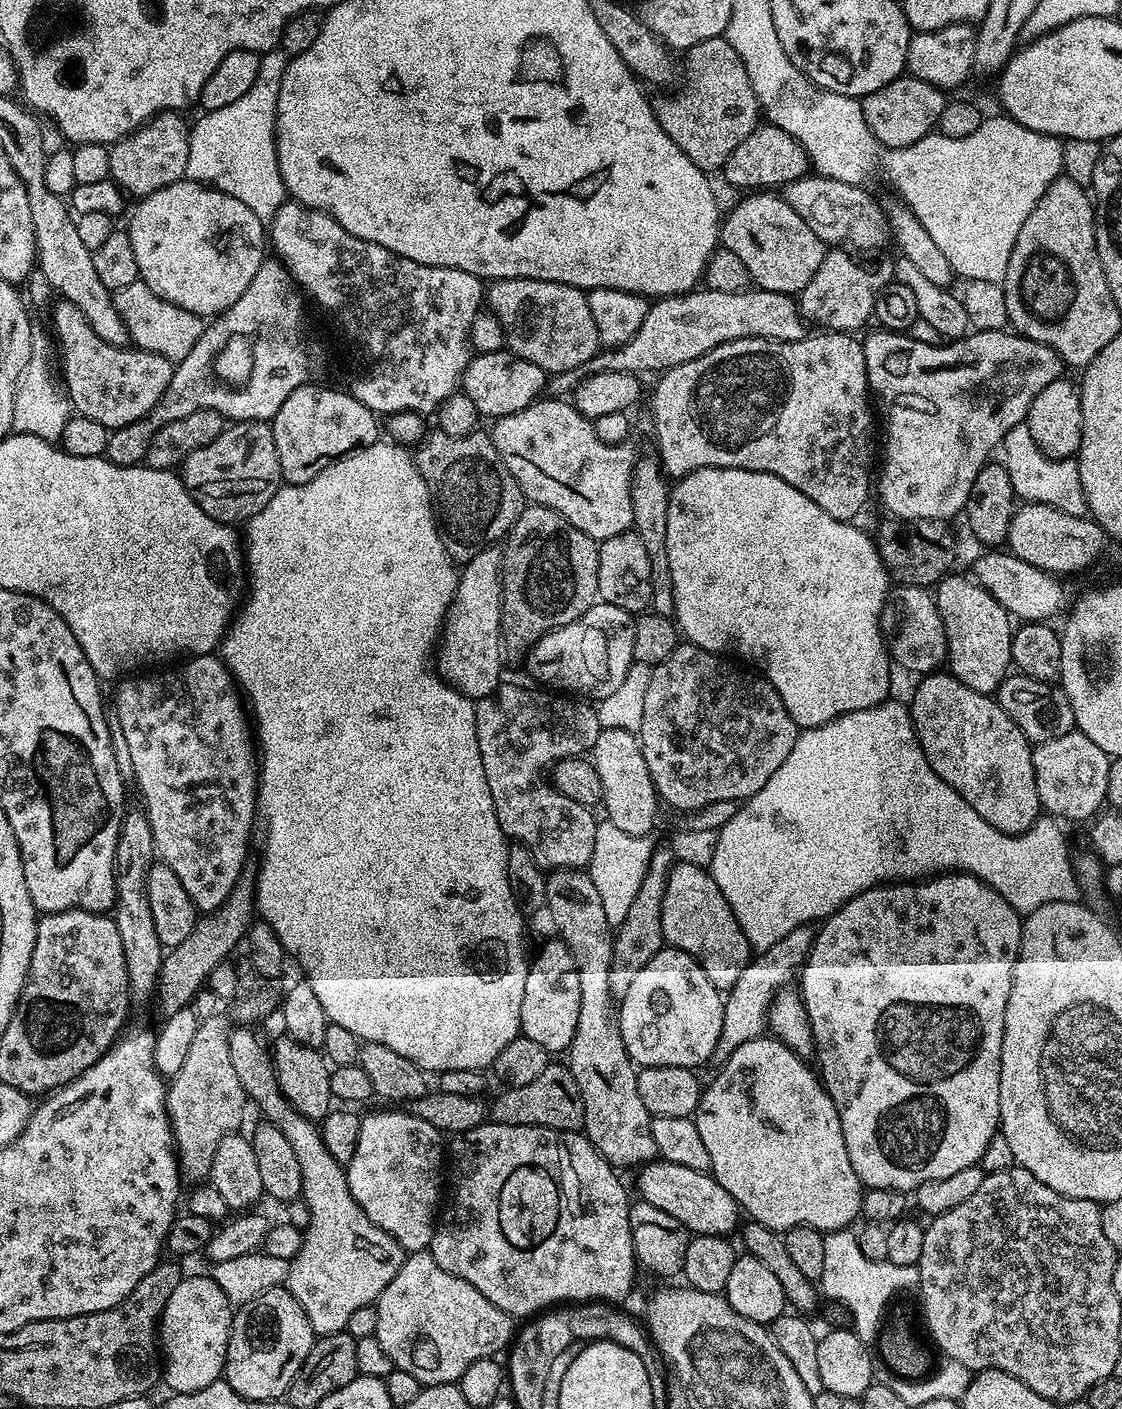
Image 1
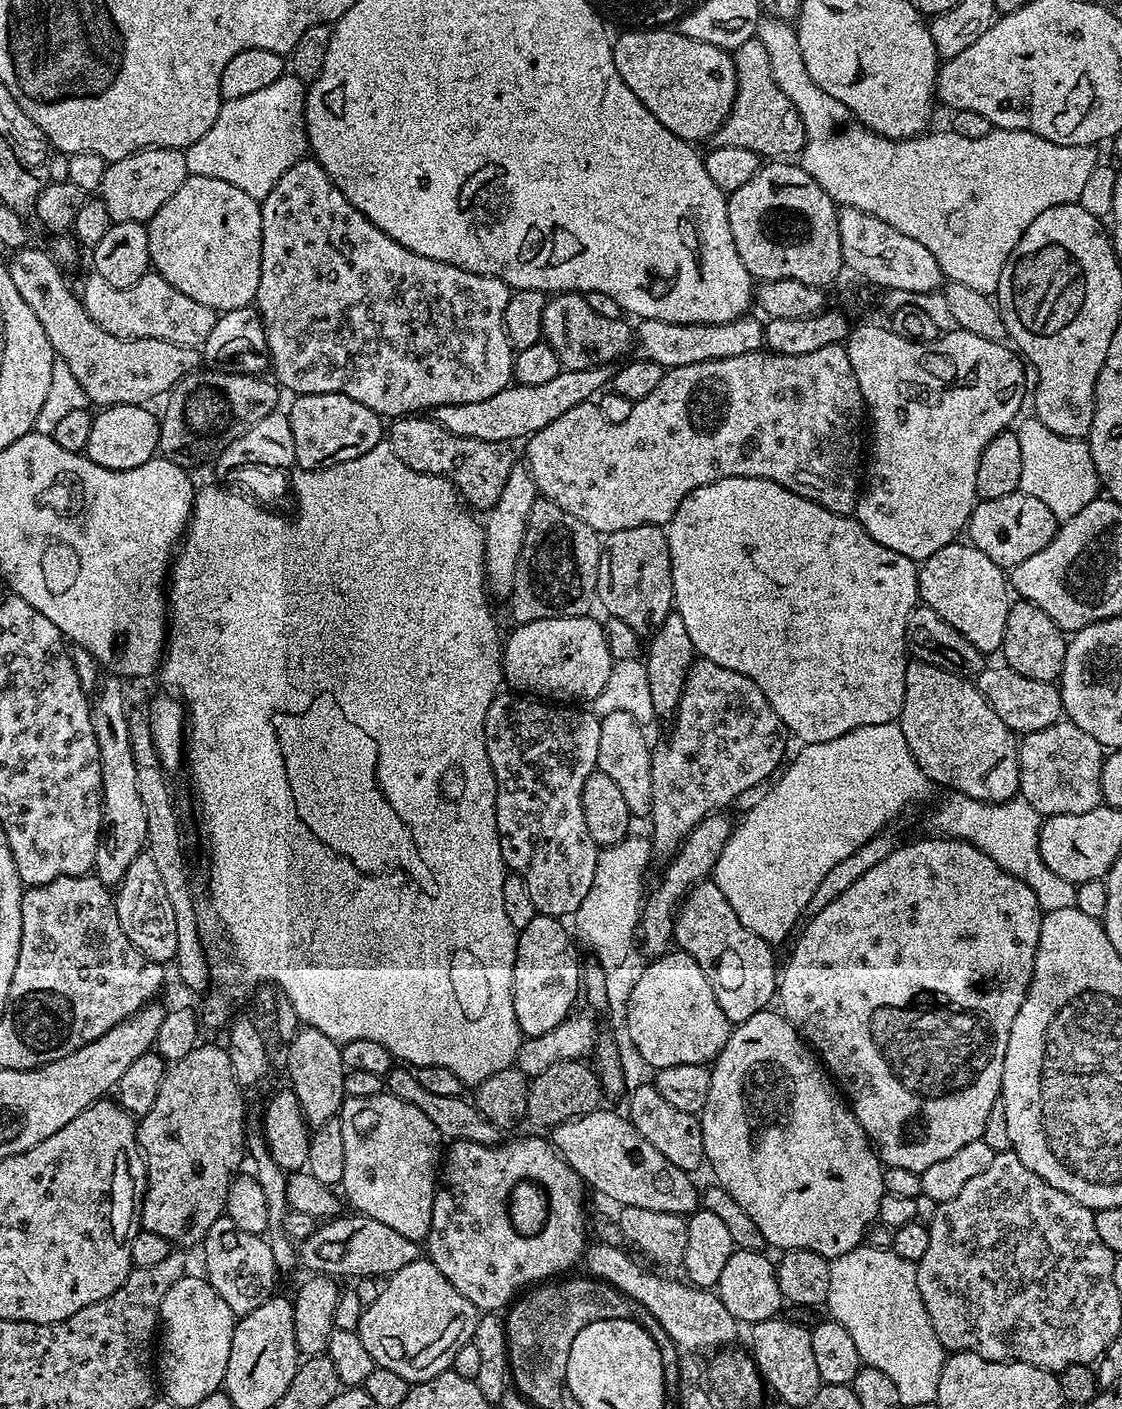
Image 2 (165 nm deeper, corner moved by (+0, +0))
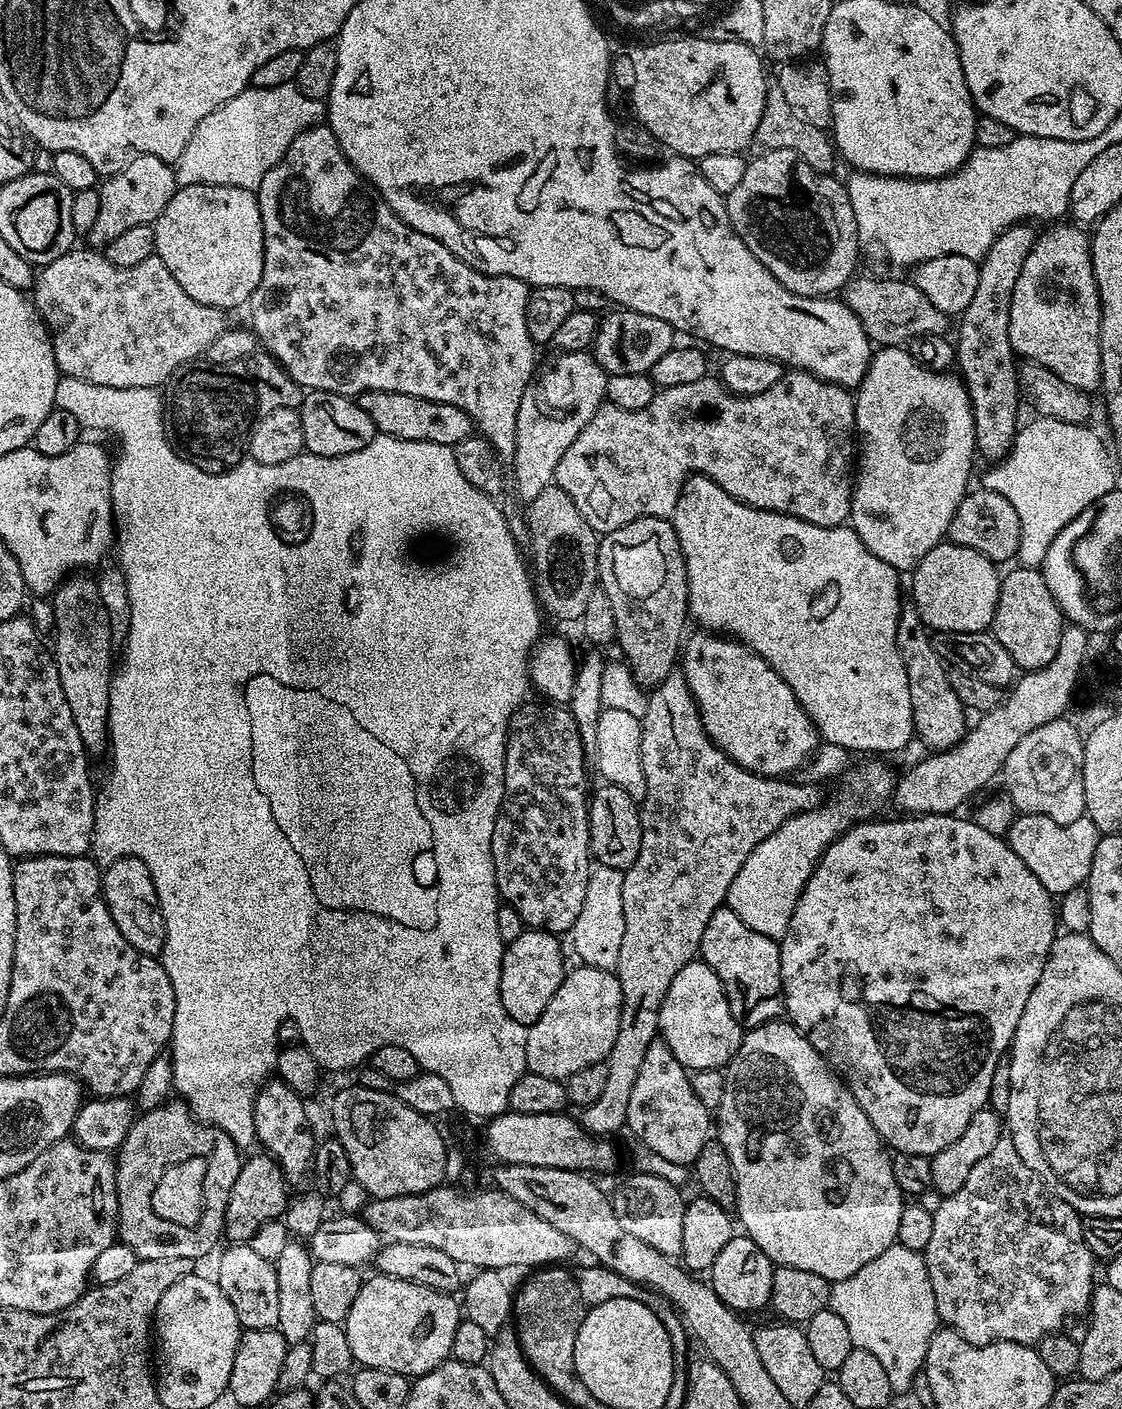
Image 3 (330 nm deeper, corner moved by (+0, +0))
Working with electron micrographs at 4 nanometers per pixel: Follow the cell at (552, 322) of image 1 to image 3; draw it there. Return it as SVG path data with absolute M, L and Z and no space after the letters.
M627 310L612 311L596 325L596 336L592 339L590 349L593 358L604 367L609 376L651 373L654 362L658 362L658 358L662 358L666 350L674 347L672 325L662 322L662 318L650 318L650 314L638 314Z

